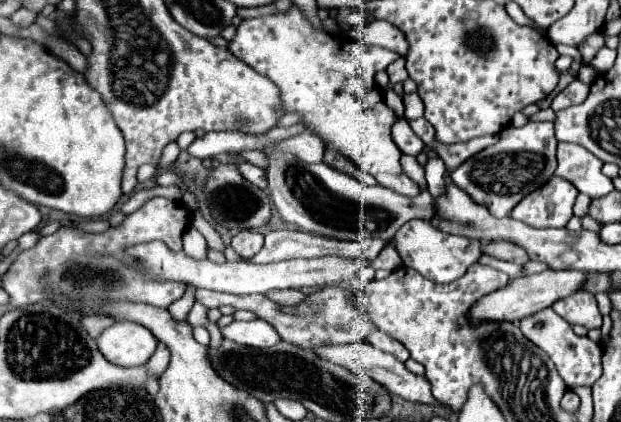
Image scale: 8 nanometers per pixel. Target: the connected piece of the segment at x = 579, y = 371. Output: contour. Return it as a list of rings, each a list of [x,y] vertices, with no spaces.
[[[553,308],[541,310],[533,316],[527,316],[521,320],[521,332],[541,350],[549,354],[549,358],[555,362],[561,378],[569,388],[573,386],[593,386],[597,378],[601,378],[601,356],[603,348],[601,344],[591,342],[587,336],[577,336],[571,330],[571,324],[567,324],[561,316],[553,312]]]

